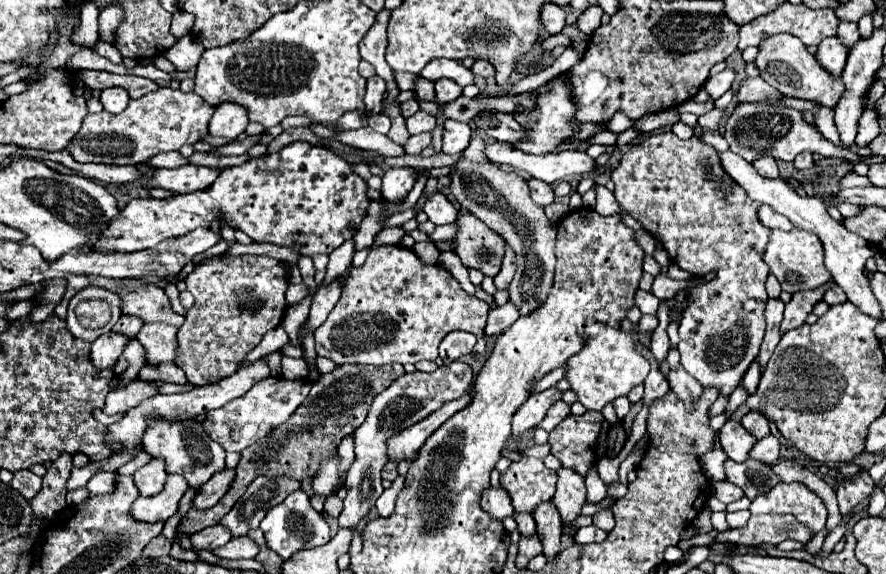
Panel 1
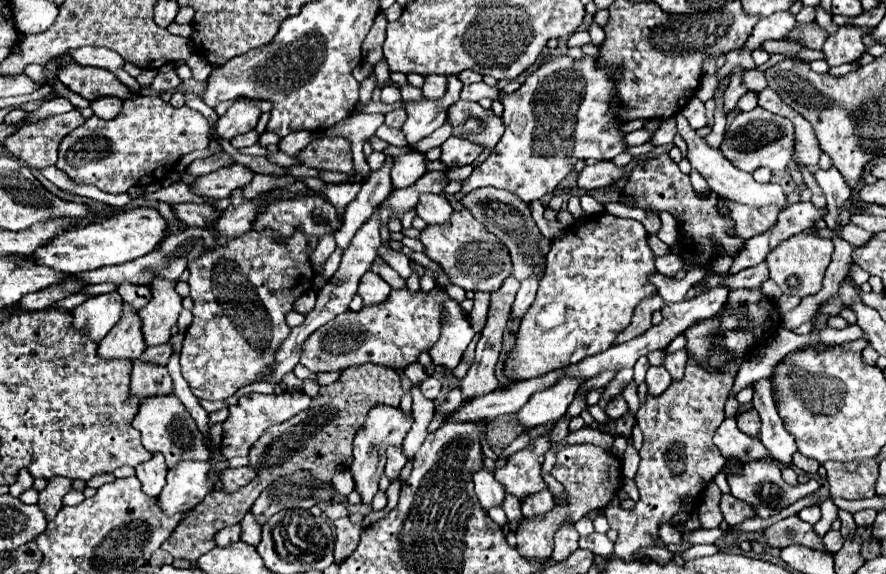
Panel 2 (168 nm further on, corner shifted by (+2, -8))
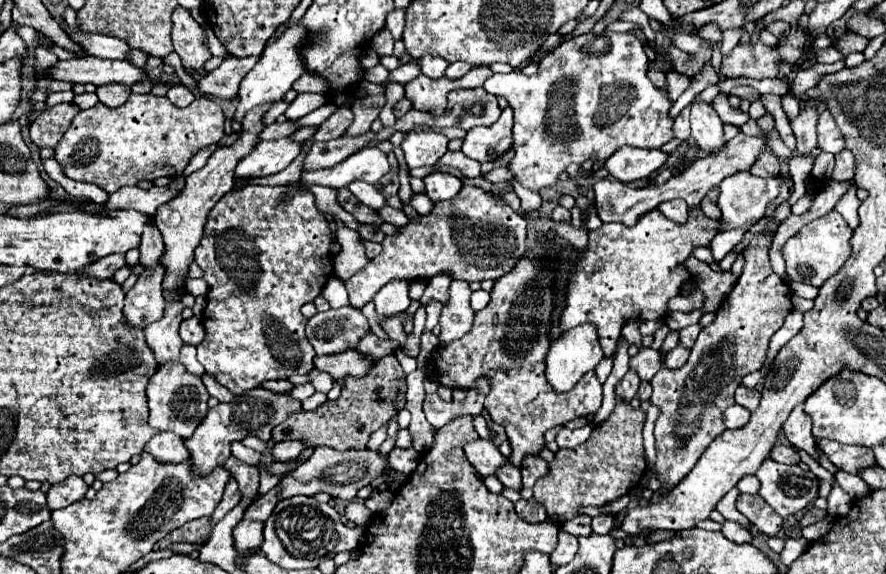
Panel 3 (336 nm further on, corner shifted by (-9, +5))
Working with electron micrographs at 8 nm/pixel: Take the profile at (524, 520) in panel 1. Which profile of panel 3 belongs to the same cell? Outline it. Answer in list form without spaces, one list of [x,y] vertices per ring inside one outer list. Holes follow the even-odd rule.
[[[511,463],[503,465],[503,467],[497,471],[497,479],[499,479],[505,487],[511,487],[511,489],[515,489],[515,491],[521,491],[521,489],[523,489],[523,485],[521,485],[521,471],[519,471],[515,465],[511,465]]]

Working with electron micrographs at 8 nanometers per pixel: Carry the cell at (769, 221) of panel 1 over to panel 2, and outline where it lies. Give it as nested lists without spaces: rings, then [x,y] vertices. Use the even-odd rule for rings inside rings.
[[[720,198],[716,204],[716,210],[720,216],[728,216],[734,222],[732,228],[732,236],[748,240],[752,236],[758,236],[760,232],[766,232],[768,228],[772,228],[772,224],[776,224],[776,216],[780,210],[776,210],[778,206],[744,206],[744,204],[736,204],[732,200]]]

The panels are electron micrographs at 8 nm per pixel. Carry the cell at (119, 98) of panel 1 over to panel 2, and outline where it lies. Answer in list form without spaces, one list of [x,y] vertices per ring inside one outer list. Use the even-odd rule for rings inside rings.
[[[96,98],[90,102],[90,108],[94,110],[94,114],[98,118],[104,118],[104,120],[110,120],[110,118],[116,118],[122,110],[122,98]]]

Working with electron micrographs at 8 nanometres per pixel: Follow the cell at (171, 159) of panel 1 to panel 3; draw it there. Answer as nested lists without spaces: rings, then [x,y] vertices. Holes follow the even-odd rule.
[[[293,121],[273,123],[273,125],[267,125],[267,127],[259,133],[259,139],[261,139],[261,141],[265,141],[265,139],[279,139],[279,137],[287,137],[287,135],[291,135],[295,129],[297,129],[297,125],[295,125]]]

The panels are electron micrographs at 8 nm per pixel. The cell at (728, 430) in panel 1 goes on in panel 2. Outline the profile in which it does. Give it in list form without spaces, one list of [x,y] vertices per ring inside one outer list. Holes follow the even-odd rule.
[[[726,418],[716,428],[714,444],[720,448],[724,458],[734,458],[734,460],[744,460],[744,462],[768,458],[768,450],[762,446],[762,442],[758,438],[752,438],[740,432],[734,418]]]

